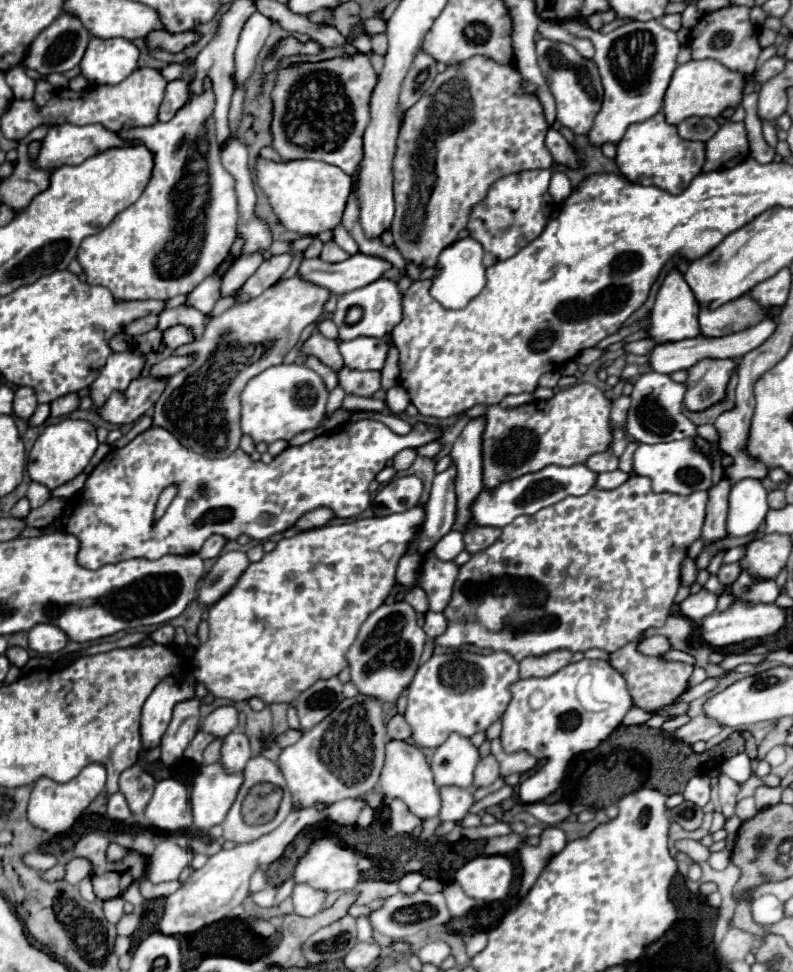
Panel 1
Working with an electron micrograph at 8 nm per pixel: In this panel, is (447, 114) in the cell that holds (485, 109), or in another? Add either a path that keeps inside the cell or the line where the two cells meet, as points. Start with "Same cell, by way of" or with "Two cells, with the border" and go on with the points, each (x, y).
Same cell, by way of (467, 112)

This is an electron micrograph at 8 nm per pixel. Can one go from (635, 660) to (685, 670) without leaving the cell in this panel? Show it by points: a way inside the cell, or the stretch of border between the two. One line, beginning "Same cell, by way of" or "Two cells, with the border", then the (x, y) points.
Same cell, by way of (660, 665)

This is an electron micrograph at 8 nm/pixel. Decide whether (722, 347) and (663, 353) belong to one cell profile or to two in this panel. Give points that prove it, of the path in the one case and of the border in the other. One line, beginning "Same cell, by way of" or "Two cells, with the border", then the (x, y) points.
Same cell, by way of (692, 351)

